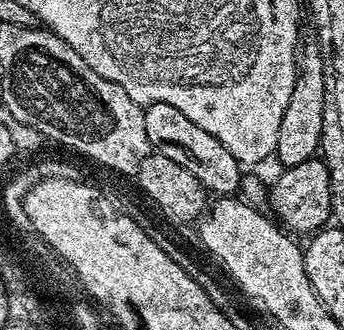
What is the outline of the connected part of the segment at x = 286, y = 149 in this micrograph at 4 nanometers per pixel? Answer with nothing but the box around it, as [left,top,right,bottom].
[276,36,324,167]

